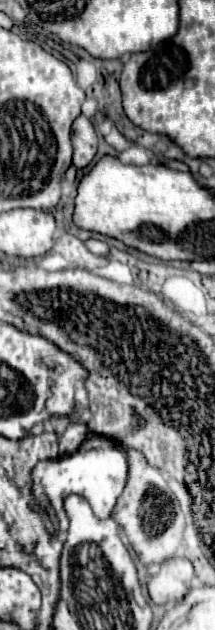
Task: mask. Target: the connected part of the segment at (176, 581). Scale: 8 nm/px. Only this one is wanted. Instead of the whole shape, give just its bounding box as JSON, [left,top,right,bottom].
[148,558,194,604]

